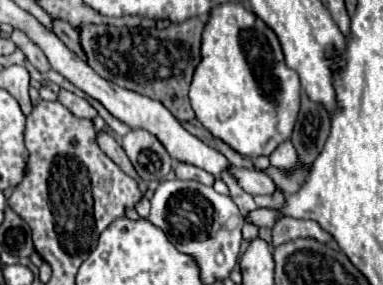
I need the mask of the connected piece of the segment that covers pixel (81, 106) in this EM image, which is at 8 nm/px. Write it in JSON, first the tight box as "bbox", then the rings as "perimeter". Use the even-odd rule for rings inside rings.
{"bbox":[58,88,97,118],"perimeter":[[[61,88],[58,92],[58,101],[71,110],[73,116],[77,118],[95,118],[97,116],[97,110],[85,100],[85,98],[79,98],[74,93],[69,92]]]}

